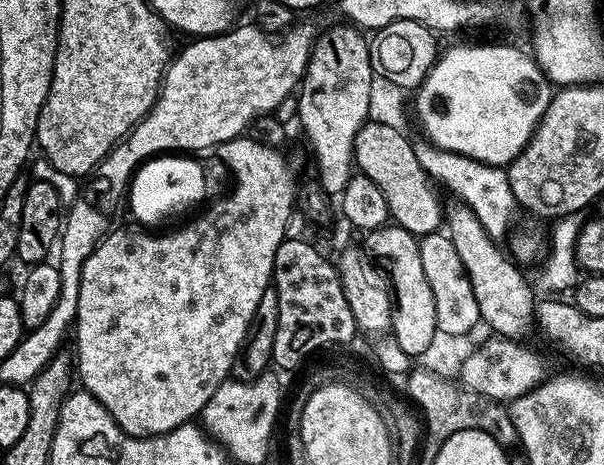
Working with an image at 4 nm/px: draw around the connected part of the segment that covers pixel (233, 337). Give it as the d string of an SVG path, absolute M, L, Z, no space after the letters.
M242 135L231 139L227 143L216 146L216 156L226 166L228 172L231 174L231 188L233 187L233 194L230 197L225 197L222 201L217 201L209 210L206 211L202 217L197 217L190 223L186 229L177 229L174 233L155 233L159 231L143 231L147 233L116 233L110 232L101 242L95 247L95 251L91 251L91 255L87 255L87 261L83 263L83 271L81 272L81 282L79 283L79 307L77 308L77 319L75 322L75 337L77 333L77 353L75 352L75 373L79 378L80 388L84 392L93 396L98 403L108 411L111 419L115 419L115 423L127 435L132 437L158 437L167 431L171 431L180 425L190 424L200 414L203 406L207 403L207 399L211 399L211 395L215 395L215 391L221 384L230 376L231 370L234 368L235 362L241 352L241 346L245 343L245 332L251 323L251 319L255 315L255 307L259 303L259 299L263 299L263 291L267 291L271 287L273 279L273 264L275 263L275 251L279 251L281 242L286 240L287 233L285 228L289 225L289 216L292 215L293 209L295 213L295 193L293 197L293 173L289 170L289 165L285 162L284 152L267 147L263 143L253 140L252 136Z

